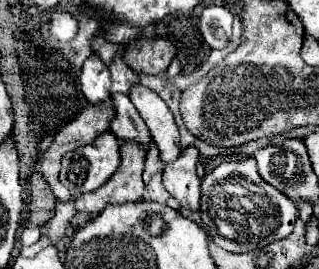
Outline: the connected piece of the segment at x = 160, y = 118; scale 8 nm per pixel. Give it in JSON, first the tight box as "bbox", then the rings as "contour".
{"bbox":[130,85,182,163],"contour":[[[138,85],[138,93],[130,93],[130,99],[152,133],[152,139],[160,153],[160,161],[170,163],[178,159],[182,153],[180,131],[166,103],[156,93],[150,93],[150,89],[142,85]]]}

